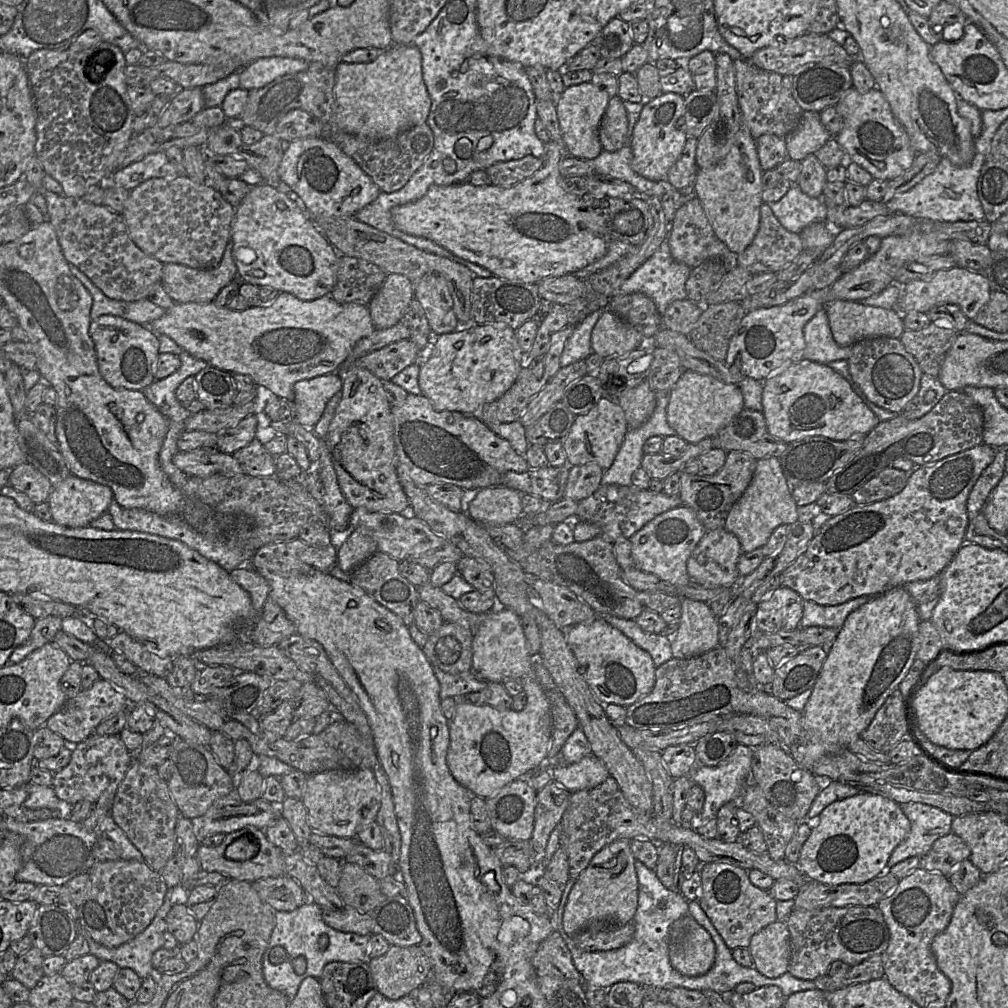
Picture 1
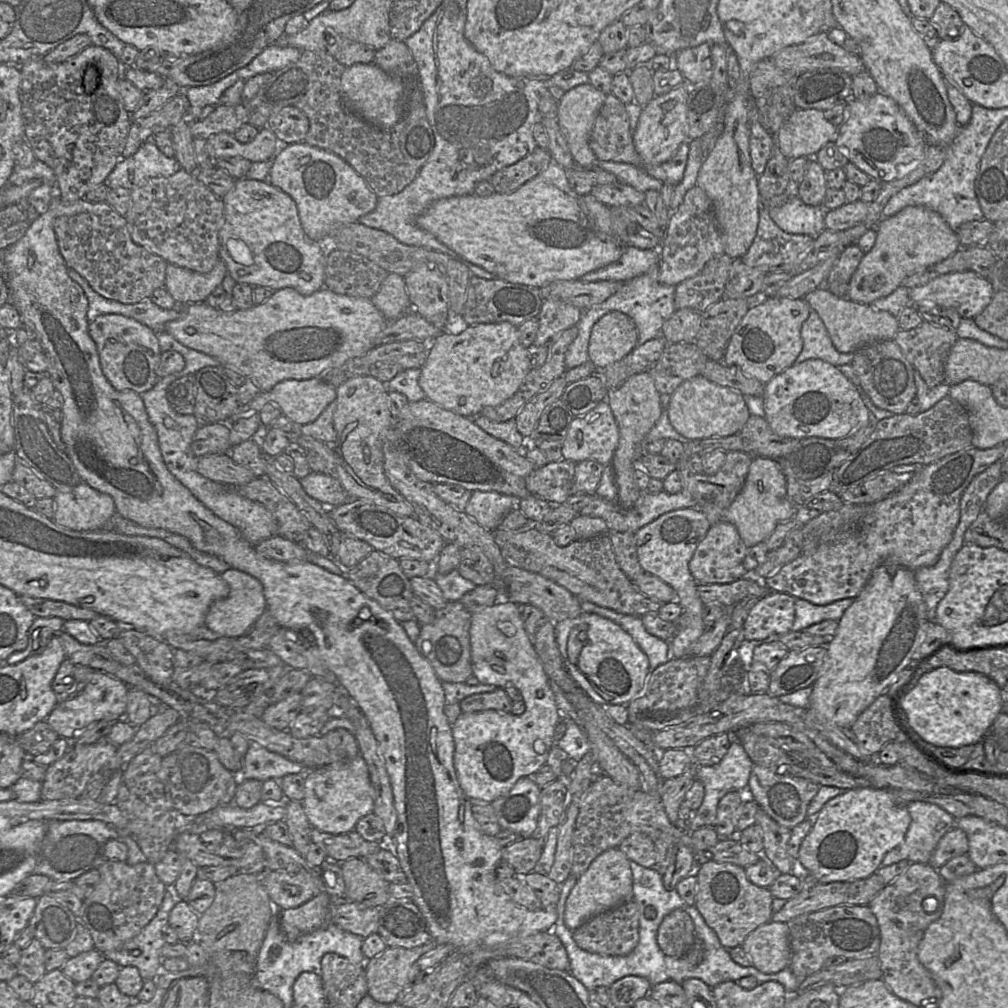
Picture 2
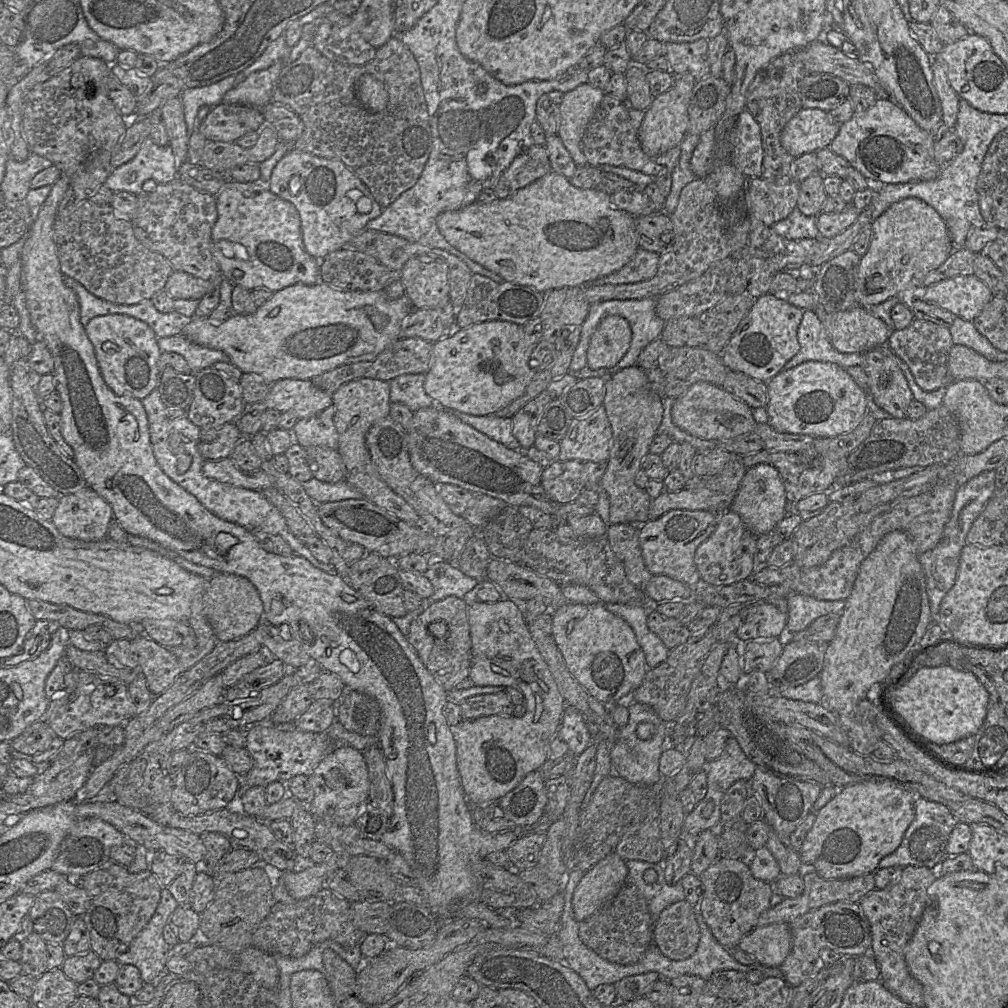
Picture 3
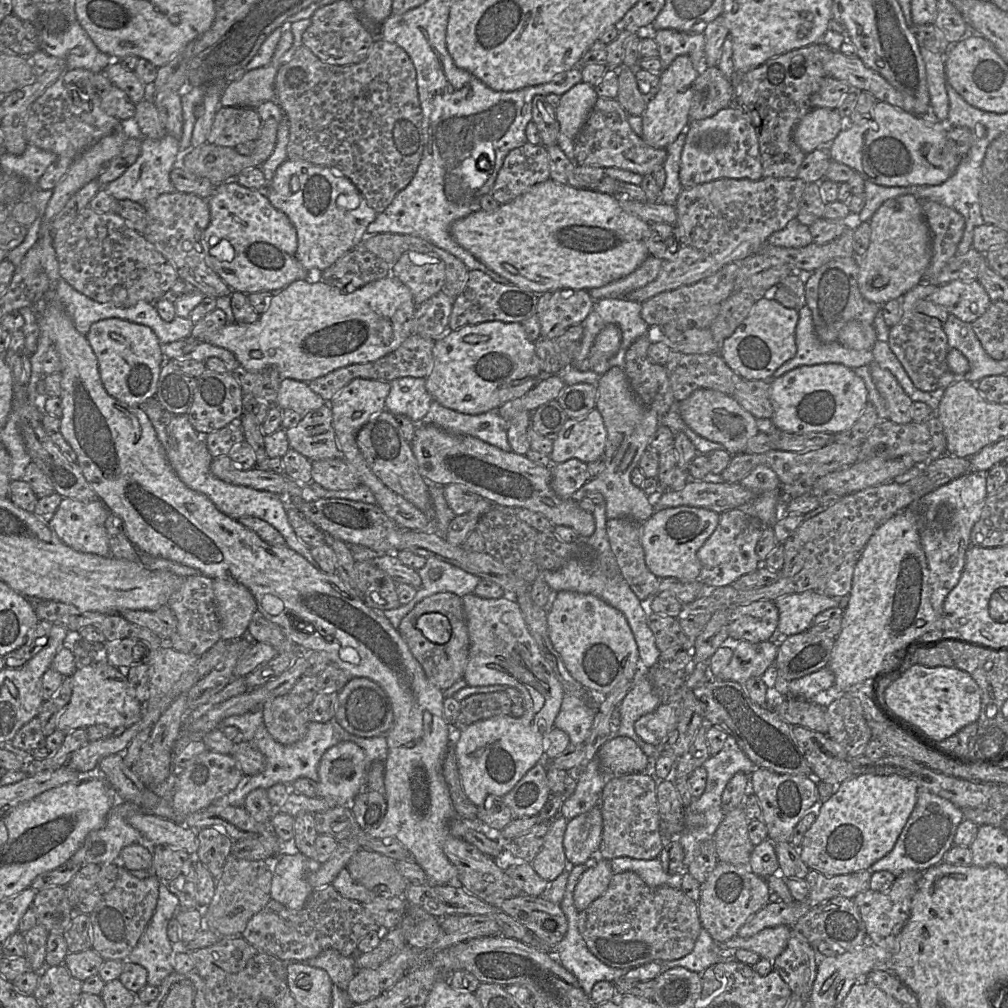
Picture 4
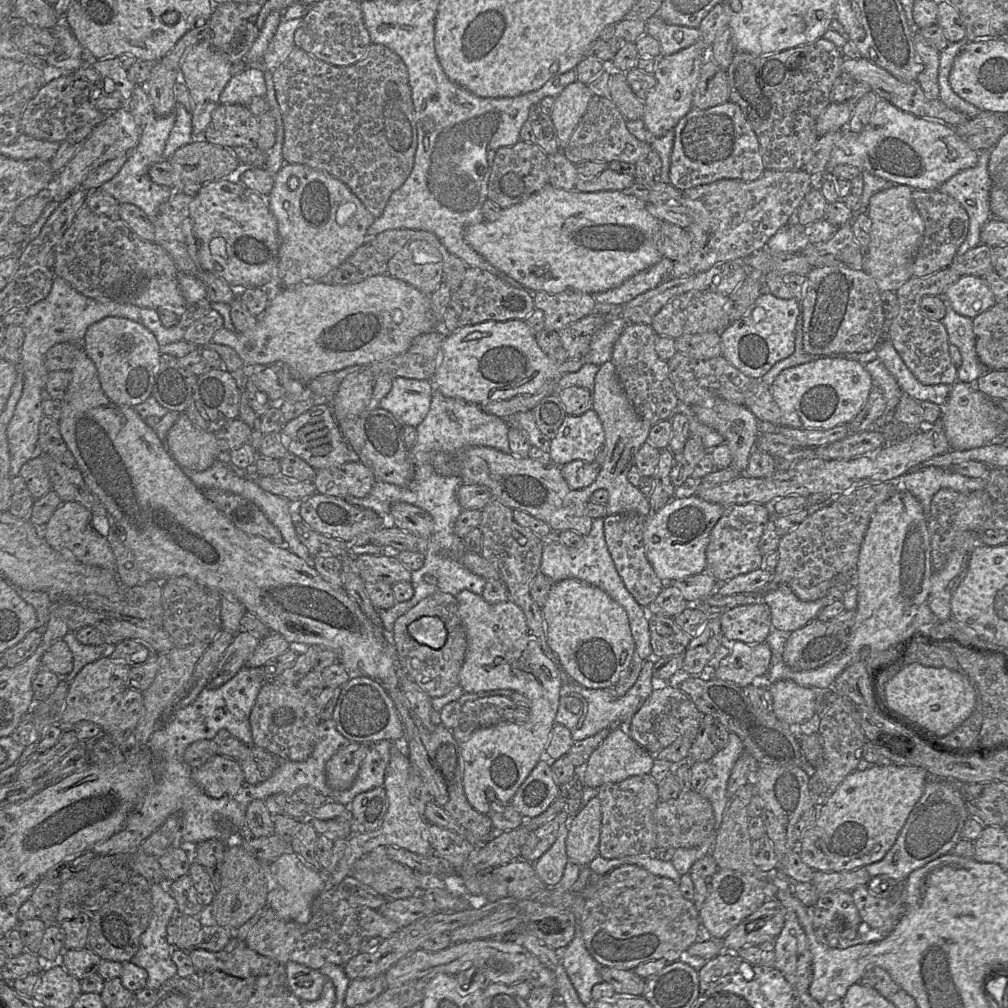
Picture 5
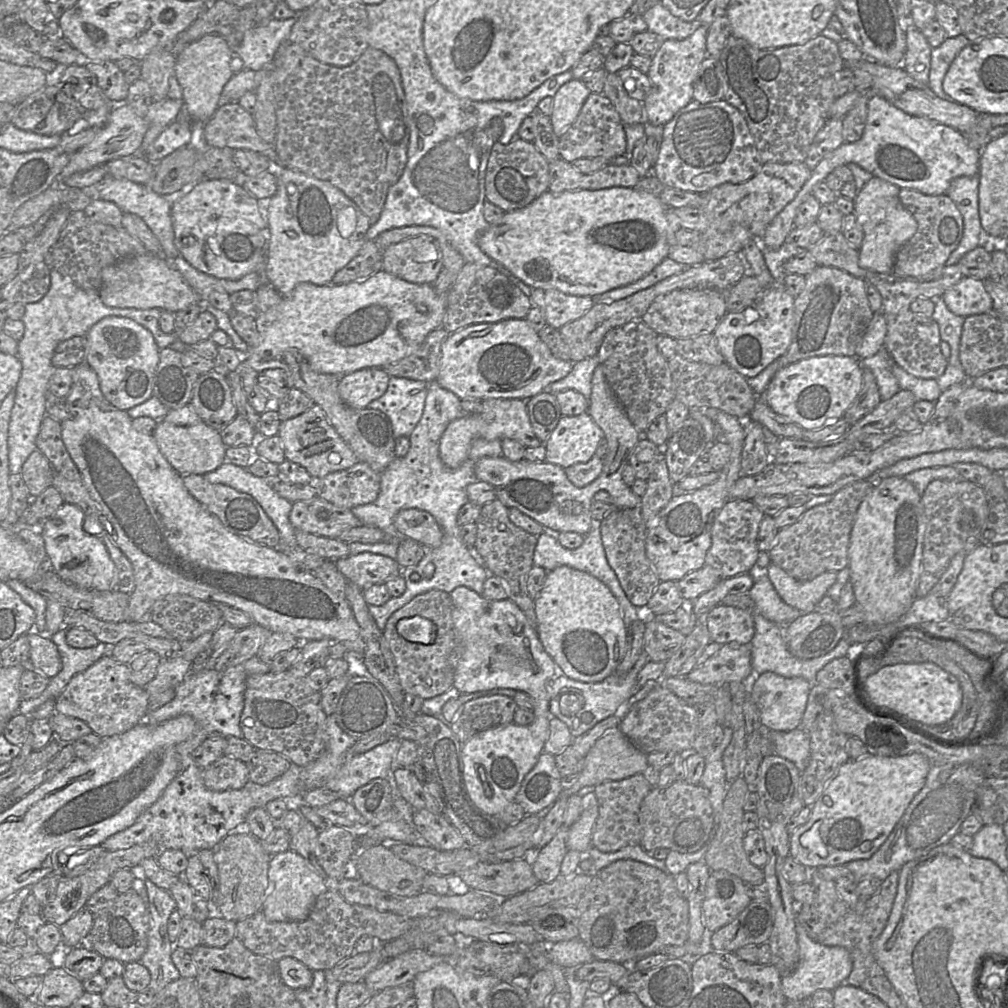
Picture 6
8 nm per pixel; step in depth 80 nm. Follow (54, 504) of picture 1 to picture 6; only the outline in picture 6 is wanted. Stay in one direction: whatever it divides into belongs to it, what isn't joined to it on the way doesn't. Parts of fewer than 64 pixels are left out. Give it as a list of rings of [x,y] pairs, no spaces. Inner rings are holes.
[[[64,502],[39,526],[52,567],[62,580],[79,588],[115,590],[117,589],[115,564],[102,540],[84,530],[84,519],[84,512],[79,506]]]

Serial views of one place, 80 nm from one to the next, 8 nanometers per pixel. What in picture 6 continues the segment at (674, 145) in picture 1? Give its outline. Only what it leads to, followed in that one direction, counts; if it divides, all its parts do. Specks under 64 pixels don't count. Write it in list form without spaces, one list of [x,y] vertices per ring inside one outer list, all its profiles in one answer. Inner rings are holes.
[[[697,23],[696,29],[683,40],[664,40],[652,58],[647,73],[651,89],[647,94],[643,106],[644,120],[654,126],[664,126],[675,114],[693,100],[694,83],[698,76],[702,62],[710,57],[706,48],[708,26]]]

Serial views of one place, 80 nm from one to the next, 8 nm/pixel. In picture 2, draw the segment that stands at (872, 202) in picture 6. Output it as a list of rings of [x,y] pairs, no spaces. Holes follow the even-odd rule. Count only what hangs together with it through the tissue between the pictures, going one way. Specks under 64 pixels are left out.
[[[907,206],[891,217],[880,219],[873,228],[875,244],[862,257],[847,293],[848,299],[867,305],[891,294],[907,277],[945,260],[960,248],[956,233],[944,218],[923,206]]]

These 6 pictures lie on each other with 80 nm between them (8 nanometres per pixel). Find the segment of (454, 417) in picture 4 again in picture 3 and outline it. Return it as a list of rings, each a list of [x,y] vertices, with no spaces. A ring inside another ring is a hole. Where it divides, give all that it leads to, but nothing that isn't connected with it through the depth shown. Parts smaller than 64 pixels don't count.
[[[454,412],[454,414],[462,422],[505,447],[516,451],[522,450],[519,442],[512,434],[512,418],[502,418],[494,414],[484,416],[473,416],[461,412]]]

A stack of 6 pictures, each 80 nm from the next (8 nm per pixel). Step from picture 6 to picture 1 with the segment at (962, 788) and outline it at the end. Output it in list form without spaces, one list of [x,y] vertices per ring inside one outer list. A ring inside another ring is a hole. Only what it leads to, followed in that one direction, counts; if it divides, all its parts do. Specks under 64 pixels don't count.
[[[920,802],[902,803],[900,807],[910,821],[910,831],[892,852],[886,869],[908,857],[924,856],[938,838],[951,832],[953,816],[937,807]]]

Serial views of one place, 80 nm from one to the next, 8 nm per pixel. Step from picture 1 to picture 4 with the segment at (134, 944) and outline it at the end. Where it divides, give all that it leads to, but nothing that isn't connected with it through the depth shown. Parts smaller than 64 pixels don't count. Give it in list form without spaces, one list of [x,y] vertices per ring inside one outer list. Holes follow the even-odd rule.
[[[160,882],[158,891],[157,905],[152,918],[127,958],[128,962],[139,964],[147,970],[147,984],[155,987],[159,987],[162,981],[174,972],[176,946],[168,939],[167,926],[180,909],[178,897],[170,892],[167,883]]]

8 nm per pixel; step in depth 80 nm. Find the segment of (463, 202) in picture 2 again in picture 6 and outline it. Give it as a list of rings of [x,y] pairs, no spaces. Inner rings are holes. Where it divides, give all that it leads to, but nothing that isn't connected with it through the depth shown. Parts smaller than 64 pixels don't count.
[[[611,187],[599,190],[574,190],[552,193],[546,191],[522,209],[505,212],[499,224],[492,225],[478,239],[480,249],[490,258],[509,269],[517,278],[533,289],[557,289],[565,294],[596,297],[610,290],[636,282],[649,274],[665,258],[668,258],[675,233],[681,229],[678,217],[659,198],[644,190],[626,187]]]

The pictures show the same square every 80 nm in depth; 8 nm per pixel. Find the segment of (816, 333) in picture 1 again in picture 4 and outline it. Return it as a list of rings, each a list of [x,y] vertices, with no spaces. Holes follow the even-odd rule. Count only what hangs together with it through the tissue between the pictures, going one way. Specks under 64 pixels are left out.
[[[806,305],[799,309],[796,345],[796,355],[782,364],[774,372],[773,378],[802,365],[839,363],[854,369],[870,365],[874,360],[872,350],[854,350],[839,342],[821,342],[814,330],[811,310]]]

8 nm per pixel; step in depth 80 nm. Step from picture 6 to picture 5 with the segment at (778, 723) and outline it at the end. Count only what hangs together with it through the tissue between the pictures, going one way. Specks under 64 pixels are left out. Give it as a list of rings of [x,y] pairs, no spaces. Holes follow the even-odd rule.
[[[780,680],[770,683],[766,689],[771,695],[770,710],[781,722],[798,727],[814,717],[816,694],[812,688],[800,686],[792,680]]]

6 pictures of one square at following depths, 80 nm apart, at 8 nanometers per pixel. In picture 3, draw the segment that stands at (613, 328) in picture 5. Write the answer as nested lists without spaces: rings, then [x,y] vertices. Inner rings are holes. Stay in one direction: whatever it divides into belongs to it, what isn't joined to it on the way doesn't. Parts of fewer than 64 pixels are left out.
[[[654,297],[629,300],[613,299],[591,304],[588,315],[581,325],[580,340],[572,356],[569,372],[574,373],[587,366],[587,350],[591,336],[595,332],[601,320],[609,315],[619,315],[629,322],[632,331],[632,339],[630,347],[623,358],[614,367],[608,368],[607,371],[612,371],[612,374],[614,374],[622,368],[636,365],[638,356],[642,349],[653,340],[660,338],[660,334],[666,323],[666,321],[656,314],[656,304],[657,298]]]

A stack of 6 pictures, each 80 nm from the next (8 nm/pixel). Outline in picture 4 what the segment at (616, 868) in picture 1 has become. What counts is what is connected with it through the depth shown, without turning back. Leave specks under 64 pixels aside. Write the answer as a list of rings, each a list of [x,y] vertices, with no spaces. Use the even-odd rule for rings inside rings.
[[[598,857],[589,864],[573,894],[574,905],[578,912],[585,910],[593,901],[604,894],[613,874],[609,860]]]

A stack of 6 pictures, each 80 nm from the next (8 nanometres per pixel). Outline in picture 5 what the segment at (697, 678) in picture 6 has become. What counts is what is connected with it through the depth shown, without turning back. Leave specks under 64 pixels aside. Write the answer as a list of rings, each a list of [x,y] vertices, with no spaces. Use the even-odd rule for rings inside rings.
[[[723,640],[721,645],[730,650],[730,654],[722,659],[715,669],[712,678],[729,681],[741,688],[752,683],[757,676],[765,675],[771,662],[771,649],[766,642],[746,644],[741,641]]]

